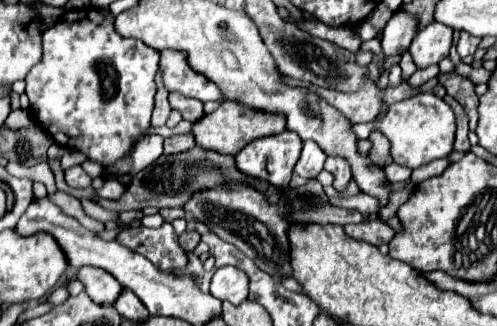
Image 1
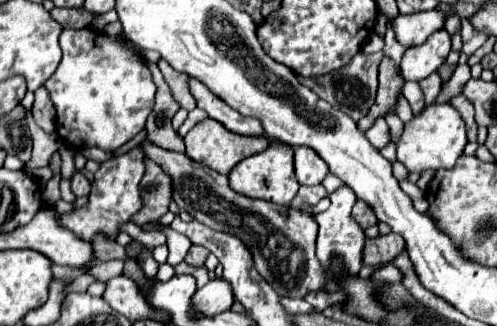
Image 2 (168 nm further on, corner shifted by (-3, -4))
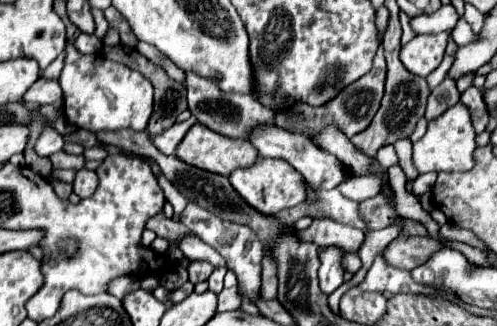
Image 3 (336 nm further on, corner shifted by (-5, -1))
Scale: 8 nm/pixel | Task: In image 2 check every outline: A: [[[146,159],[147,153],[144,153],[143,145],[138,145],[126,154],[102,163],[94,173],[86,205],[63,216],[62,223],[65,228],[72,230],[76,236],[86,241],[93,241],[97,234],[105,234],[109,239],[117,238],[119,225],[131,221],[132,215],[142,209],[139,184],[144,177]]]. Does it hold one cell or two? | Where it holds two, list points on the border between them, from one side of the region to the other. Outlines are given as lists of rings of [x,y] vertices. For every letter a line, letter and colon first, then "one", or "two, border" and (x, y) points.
A: one

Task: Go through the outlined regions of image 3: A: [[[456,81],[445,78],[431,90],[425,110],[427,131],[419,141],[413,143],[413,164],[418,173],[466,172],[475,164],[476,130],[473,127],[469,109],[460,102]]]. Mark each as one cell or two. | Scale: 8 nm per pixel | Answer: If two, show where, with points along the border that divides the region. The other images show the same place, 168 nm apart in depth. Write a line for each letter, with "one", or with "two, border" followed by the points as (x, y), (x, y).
A: two, border (459, 102), (456, 102), (441, 115), (428, 122)

